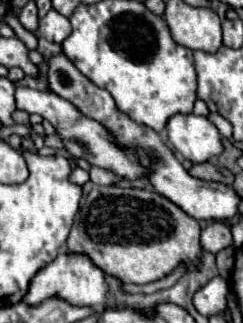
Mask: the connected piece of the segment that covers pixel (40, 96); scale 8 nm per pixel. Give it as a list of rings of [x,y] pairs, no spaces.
[[[16,87],[16,107],[26,111],[26,113],[38,113],[42,115],[46,121],[50,121],[54,125],[54,129],[62,135],[66,151],[70,155],[74,155],[76,159],[86,159],[90,165],[98,165],[104,169],[114,171],[116,175],[124,177],[124,179],[136,179],[136,177],[146,177],[148,171],[138,163],[136,155],[132,149],[120,149],[118,145],[114,145],[112,135],[94,119],[84,117],[70,101],[56,97],[50,91],[36,91],[30,87]]]

